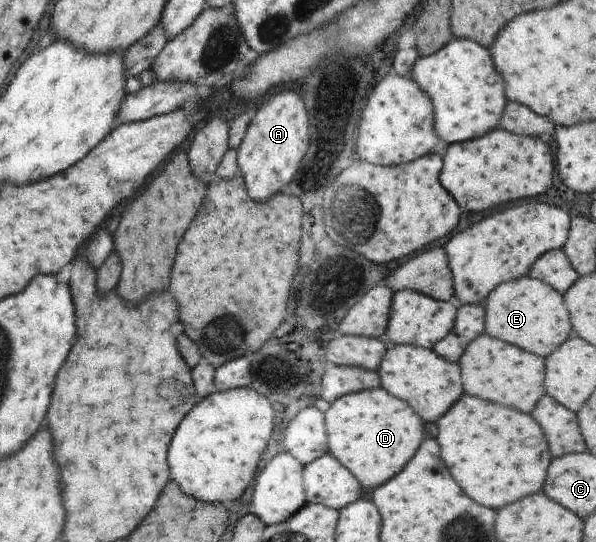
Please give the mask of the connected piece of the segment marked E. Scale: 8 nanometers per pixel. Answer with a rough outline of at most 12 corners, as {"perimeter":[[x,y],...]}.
{"perimeter":[[529,276],[484,304],[485,333],[547,358],[573,334],[562,296]]}

